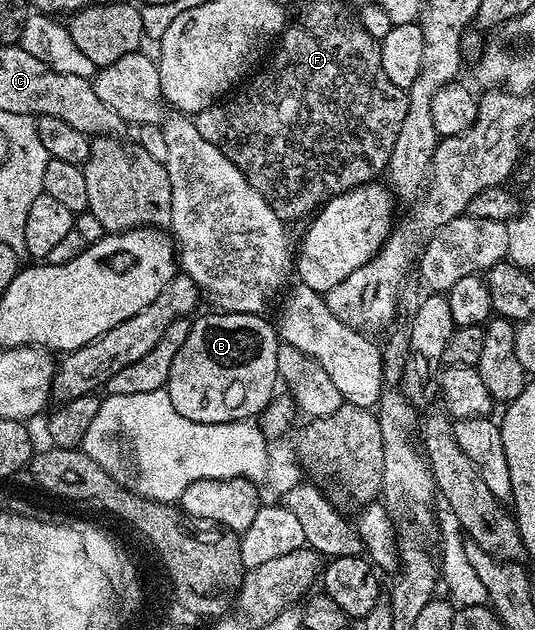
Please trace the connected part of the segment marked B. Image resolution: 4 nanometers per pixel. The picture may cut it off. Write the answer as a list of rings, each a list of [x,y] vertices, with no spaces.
[[[213,313],[202,319],[194,318],[191,322],[191,333],[187,333],[187,341],[179,345],[179,353],[175,353],[175,361],[171,361],[171,373],[167,390],[171,397],[171,405],[187,421],[200,423],[240,423],[260,416],[265,406],[275,397],[279,376],[277,374],[276,355],[279,346],[277,328],[272,322],[265,320],[264,314],[248,315],[247,313]]]

